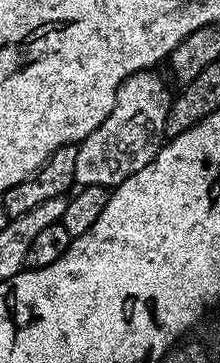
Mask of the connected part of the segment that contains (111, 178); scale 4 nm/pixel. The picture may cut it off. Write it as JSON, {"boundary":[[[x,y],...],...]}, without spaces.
{"boundary":[[[141,68],[137,74],[129,74],[119,83],[116,103],[109,109],[106,120],[102,120],[100,126],[78,145],[78,161],[74,167],[77,187],[114,188],[154,160],[166,141],[164,125],[170,101],[164,78],[156,72],[152,68]]]}

